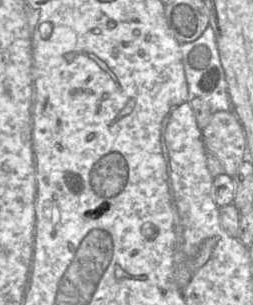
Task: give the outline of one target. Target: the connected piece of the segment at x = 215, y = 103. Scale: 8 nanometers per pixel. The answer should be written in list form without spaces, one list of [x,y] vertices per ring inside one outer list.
[[[207,26],[202,35],[195,41],[181,43],[180,50],[190,98],[200,97],[205,100],[209,104],[212,113],[232,111],[233,106],[228,93],[228,83],[212,26]]]

